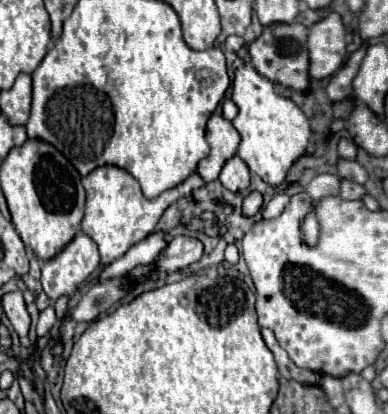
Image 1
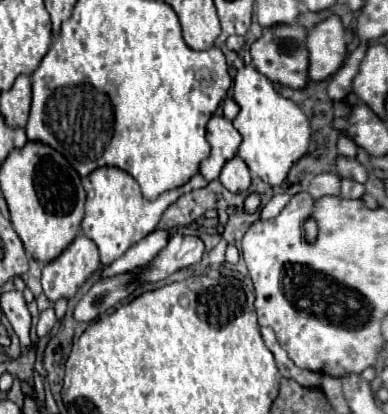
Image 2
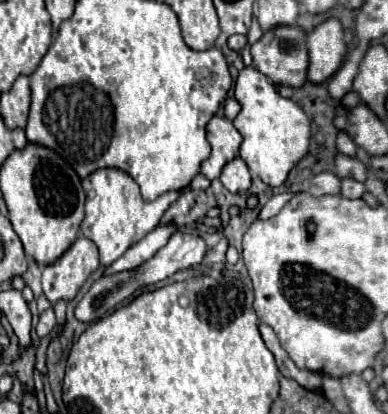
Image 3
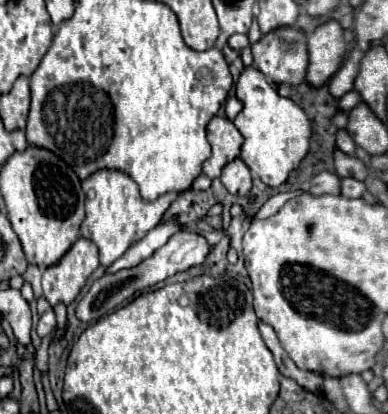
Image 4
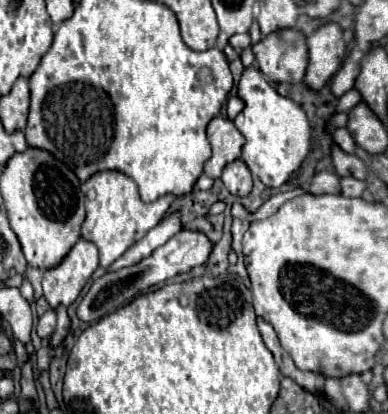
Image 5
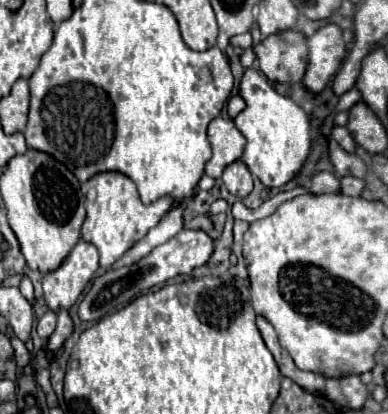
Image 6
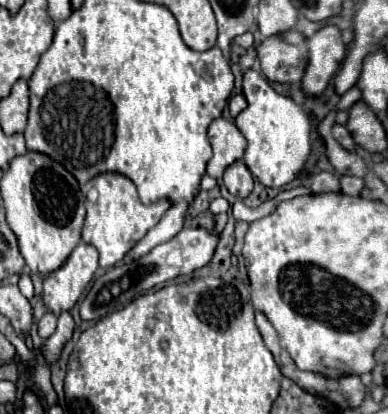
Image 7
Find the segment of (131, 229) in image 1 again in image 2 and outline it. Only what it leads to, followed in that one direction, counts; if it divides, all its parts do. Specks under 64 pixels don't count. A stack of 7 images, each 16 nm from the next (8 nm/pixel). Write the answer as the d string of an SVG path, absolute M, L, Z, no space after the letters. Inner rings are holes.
M98 168L90 176L82 179L82 186L85 189L90 187L94 190L94 198L86 200L86 216L81 223L82 232L84 232L84 236L88 236L90 240L96 242L96 246L100 250L102 266L108 266L116 258L120 258L132 244L140 242L148 232L152 232L156 228L156 224L160 222L164 210L172 202L176 202L184 192L206 188L208 180L204 180L204 176L200 176L200 174L196 174L186 186L164 192L154 202L144 200L140 194L138 182L120 168Z

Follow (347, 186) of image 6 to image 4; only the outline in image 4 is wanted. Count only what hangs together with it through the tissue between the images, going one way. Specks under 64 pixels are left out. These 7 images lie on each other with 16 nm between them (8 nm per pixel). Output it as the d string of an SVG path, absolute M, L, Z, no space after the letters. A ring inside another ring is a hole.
M342 178L342 196L360 198L364 190L366 190L364 182L360 182L360 180L356 180L356 178Z

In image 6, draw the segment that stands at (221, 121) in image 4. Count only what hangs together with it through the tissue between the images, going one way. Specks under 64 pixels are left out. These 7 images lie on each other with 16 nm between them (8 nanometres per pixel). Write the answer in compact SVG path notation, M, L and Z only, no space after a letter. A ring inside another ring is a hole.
M214 118L208 126L208 140L214 154L206 164L206 174L212 178L220 178L228 164L242 158L246 138L232 120Z

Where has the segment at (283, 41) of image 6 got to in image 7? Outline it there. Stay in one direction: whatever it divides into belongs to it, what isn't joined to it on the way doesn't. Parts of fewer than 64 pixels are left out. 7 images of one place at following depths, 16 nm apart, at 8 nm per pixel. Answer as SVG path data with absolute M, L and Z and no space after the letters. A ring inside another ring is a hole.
M284 32L284 36L266 38L258 48L260 68L270 82L300 82L308 64L306 40L298 32Z

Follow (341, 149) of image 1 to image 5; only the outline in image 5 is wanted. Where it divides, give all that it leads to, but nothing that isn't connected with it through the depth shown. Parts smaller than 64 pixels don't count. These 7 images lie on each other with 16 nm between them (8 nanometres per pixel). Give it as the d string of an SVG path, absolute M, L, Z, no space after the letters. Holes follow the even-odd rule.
M336 128L332 136L334 136L334 142L336 142L344 152L348 152L348 154L354 152L356 144L354 144L354 140L352 140L352 136L350 136L350 132L348 132L346 128Z

